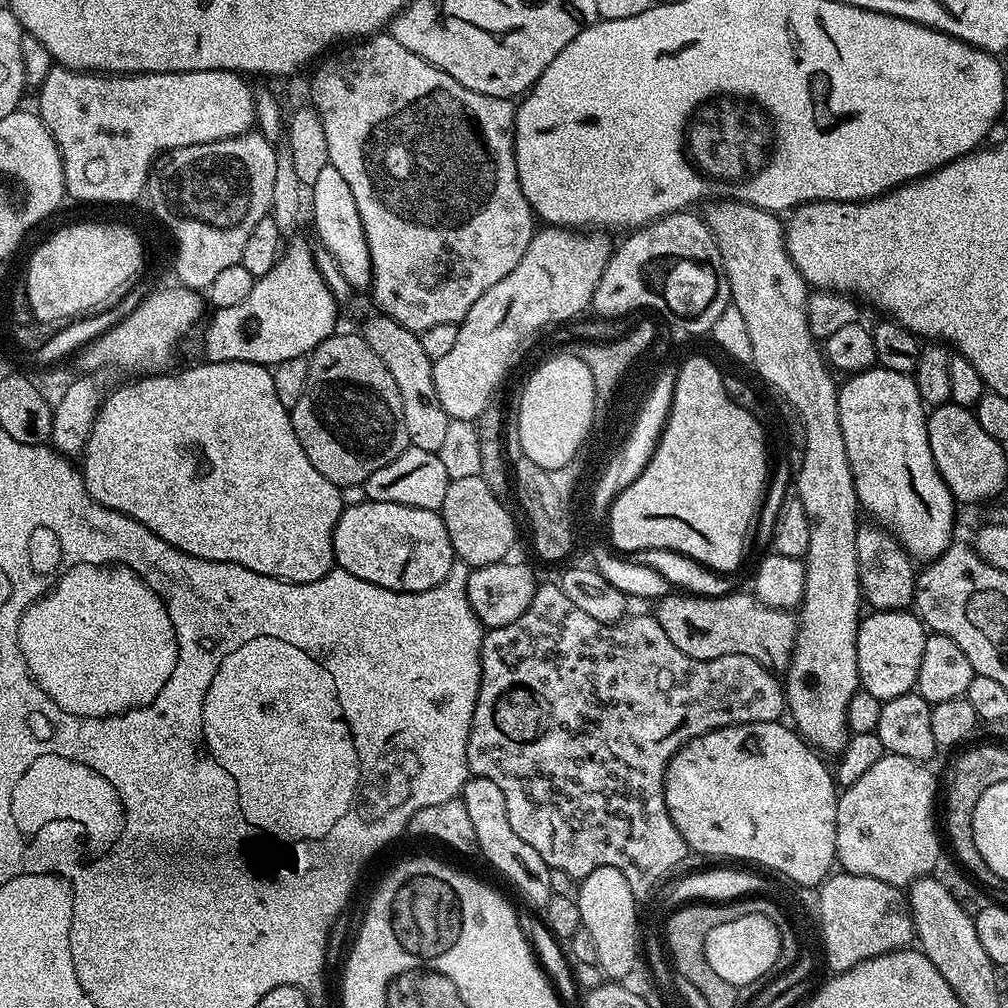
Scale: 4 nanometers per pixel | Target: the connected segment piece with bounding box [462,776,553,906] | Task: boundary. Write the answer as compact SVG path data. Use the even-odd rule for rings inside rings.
M472 776L464 783L462 799L470 814L474 834L478 834L479 855L485 856L530 903L544 906L553 894L550 886L551 868L542 854L534 850L534 846L522 842L522 838L514 834L514 826L510 826L510 814L506 814L506 798L502 798L502 790L498 790L498 785L490 782L490 778Z

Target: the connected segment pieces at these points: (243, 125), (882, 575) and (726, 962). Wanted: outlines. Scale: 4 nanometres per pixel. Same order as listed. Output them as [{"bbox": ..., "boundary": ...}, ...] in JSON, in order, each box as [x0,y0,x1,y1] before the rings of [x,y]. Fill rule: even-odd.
[{"bbox":[38,66,256,204],"boundary":[[[53,66],[40,84],[38,114],[50,130],[64,163],[67,195],[92,204],[128,204],[145,195],[148,173],[157,156],[171,148],[218,142],[253,131],[256,123],[253,89],[241,73],[218,70],[193,72],[140,72],[137,76],[118,76],[76,72]]]},{"bbox":[854,522,916,612],"boundary":[[[875,522],[861,523],[856,529],[854,550],[858,554],[858,578],[863,603],[878,612],[898,612],[913,607],[916,599],[914,561],[895,536]]]},{"bbox":[706,913,779,986],"boundary":[[[760,913],[742,914],[730,922],[714,926],[706,934],[706,962],[710,962],[718,978],[737,986],[763,981],[771,973],[774,962],[779,958],[779,928],[770,918]]]}]

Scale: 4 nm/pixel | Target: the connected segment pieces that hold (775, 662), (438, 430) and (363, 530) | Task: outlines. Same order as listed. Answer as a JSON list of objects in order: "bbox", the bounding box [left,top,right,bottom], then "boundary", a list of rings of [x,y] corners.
[{"bbox":[654,590,797,674],"boundary":[[[733,590],[726,596],[669,594],[657,599],[654,606],[655,618],[666,630],[666,638],[690,658],[713,660],[726,654],[746,654],[777,674],[783,673],[792,661],[797,617],[782,608],[767,608],[751,591]]]},{"bbox":[362,314,450,453],"boundary":[[[375,314],[364,324],[362,335],[364,341],[378,354],[378,359],[390,370],[398,386],[398,394],[402,394],[402,418],[406,418],[406,434],[411,447],[418,450],[430,450],[440,453],[442,442],[450,417],[438,402],[438,394],[434,390],[433,361],[426,358],[422,351],[422,342],[417,333],[406,330],[406,326],[398,326],[394,318],[383,314]]]},{"bbox":[330,499,454,592],"boundary":[[[365,499],[364,503],[358,506],[347,506],[344,511],[340,513],[338,522],[332,531],[332,551],[330,556],[331,559],[336,559],[336,561],[334,561],[335,567],[354,574],[354,578],[362,578],[366,582],[374,582],[374,586],[382,586],[386,590],[394,590],[395,592],[421,592],[422,590],[430,590],[434,586],[441,584],[444,579],[447,578],[454,563],[450,535],[448,535],[446,526],[443,524],[443,518],[440,512],[422,510],[414,506],[402,506],[394,502],[374,502],[370,499]]]}]

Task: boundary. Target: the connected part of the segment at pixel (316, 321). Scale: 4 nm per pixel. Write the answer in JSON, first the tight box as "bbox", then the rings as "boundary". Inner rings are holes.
{"bbox":[204,234,338,366],"boundary":[[[300,234],[293,235],[270,274],[255,277],[250,294],[238,306],[217,308],[207,317],[204,356],[208,362],[254,362],[275,366],[287,359],[307,357],[337,331],[338,303],[316,265],[314,248]]]}

